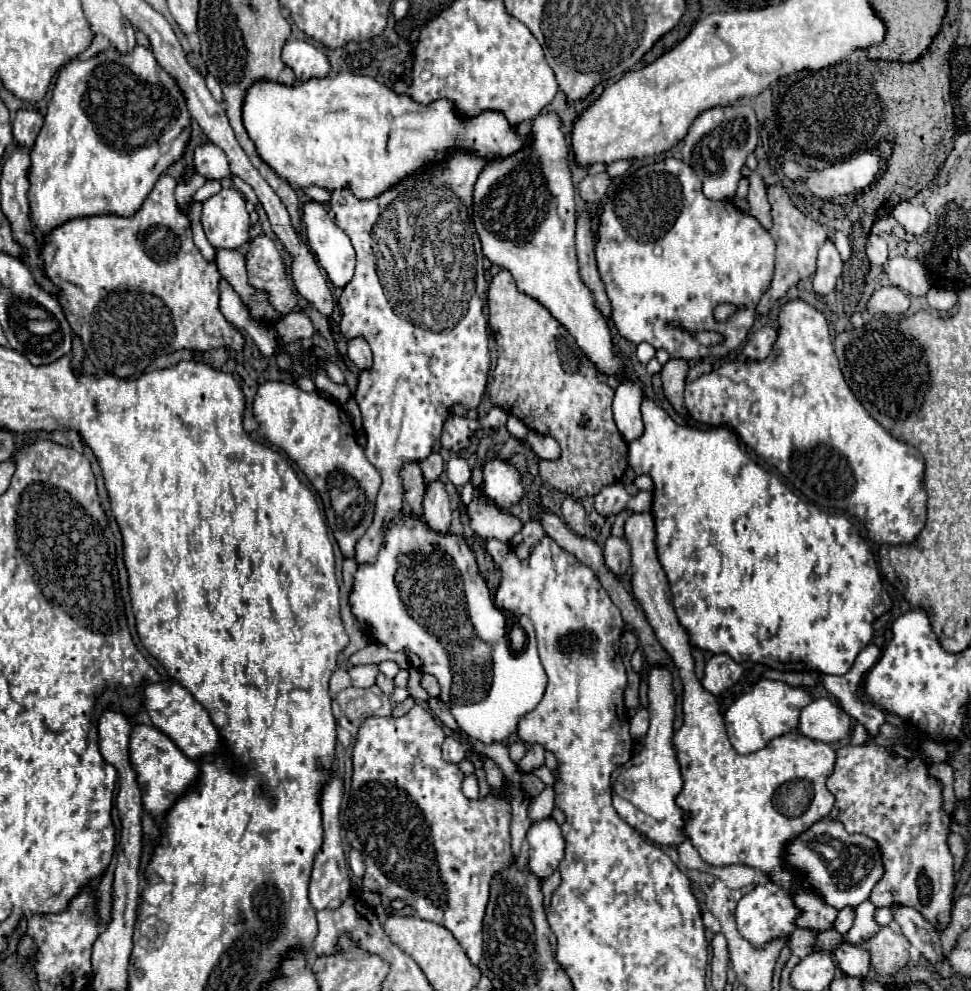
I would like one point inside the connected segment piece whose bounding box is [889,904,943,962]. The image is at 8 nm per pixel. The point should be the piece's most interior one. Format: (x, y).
(924, 936)

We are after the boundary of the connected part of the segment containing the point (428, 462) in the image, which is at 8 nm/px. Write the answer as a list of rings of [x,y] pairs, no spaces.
[[[431,452],[431,456],[427,456],[425,460],[419,462],[419,466],[423,470],[425,480],[431,482],[431,480],[437,480],[441,476],[441,472],[443,472],[443,458],[441,458],[439,452]]]

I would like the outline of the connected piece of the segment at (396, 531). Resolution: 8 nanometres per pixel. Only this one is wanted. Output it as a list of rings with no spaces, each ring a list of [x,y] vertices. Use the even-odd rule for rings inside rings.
[[[403,512],[391,522],[391,526],[387,528],[385,536],[383,536],[383,544],[379,548],[379,554],[377,554],[377,560],[373,564],[359,564],[357,566],[357,572],[353,574],[353,590],[349,594],[349,604],[351,604],[351,610],[353,610],[353,616],[357,618],[357,622],[365,624],[367,626],[367,634],[371,640],[379,642],[379,644],[385,644],[391,652],[405,652],[411,666],[415,670],[421,670],[425,674],[431,674],[437,678],[439,686],[441,686],[441,694],[439,694],[439,700],[451,710],[451,714],[455,716],[457,724],[461,730],[465,730],[469,734],[469,738],[475,738],[483,744],[493,744],[493,742],[501,742],[505,738],[509,738],[509,734],[515,732],[517,728],[517,722],[523,714],[531,712],[543,698],[545,694],[545,686],[547,686],[547,676],[545,676],[545,670],[539,662],[539,656],[537,656],[537,648],[523,648],[521,652],[513,654],[511,648],[509,648],[509,640],[507,640],[507,624],[505,624],[505,616],[501,614],[499,608],[495,608],[493,600],[491,600],[491,594],[489,594],[489,588],[485,584],[485,578],[481,576],[479,568],[477,568],[477,560],[475,560],[475,554],[473,550],[469,548],[467,540],[459,534],[441,534],[441,532],[435,532],[433,528],[427,526],[425,518],[423,516],[405,516]],[[479,638],[481,642],[485,642],[489,648],[489,656],[483,656],[483,648],[467,648],[469,640]]]

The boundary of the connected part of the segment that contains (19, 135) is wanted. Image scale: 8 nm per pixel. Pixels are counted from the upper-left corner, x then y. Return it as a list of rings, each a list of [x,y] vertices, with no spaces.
[[[19,110],[15,114],[13,120],[13,140],[15,144],[23,146],[23,148],[31,148],[39,130],[43,126],[43,116],[39,112],[31,112],[31,110]]]

